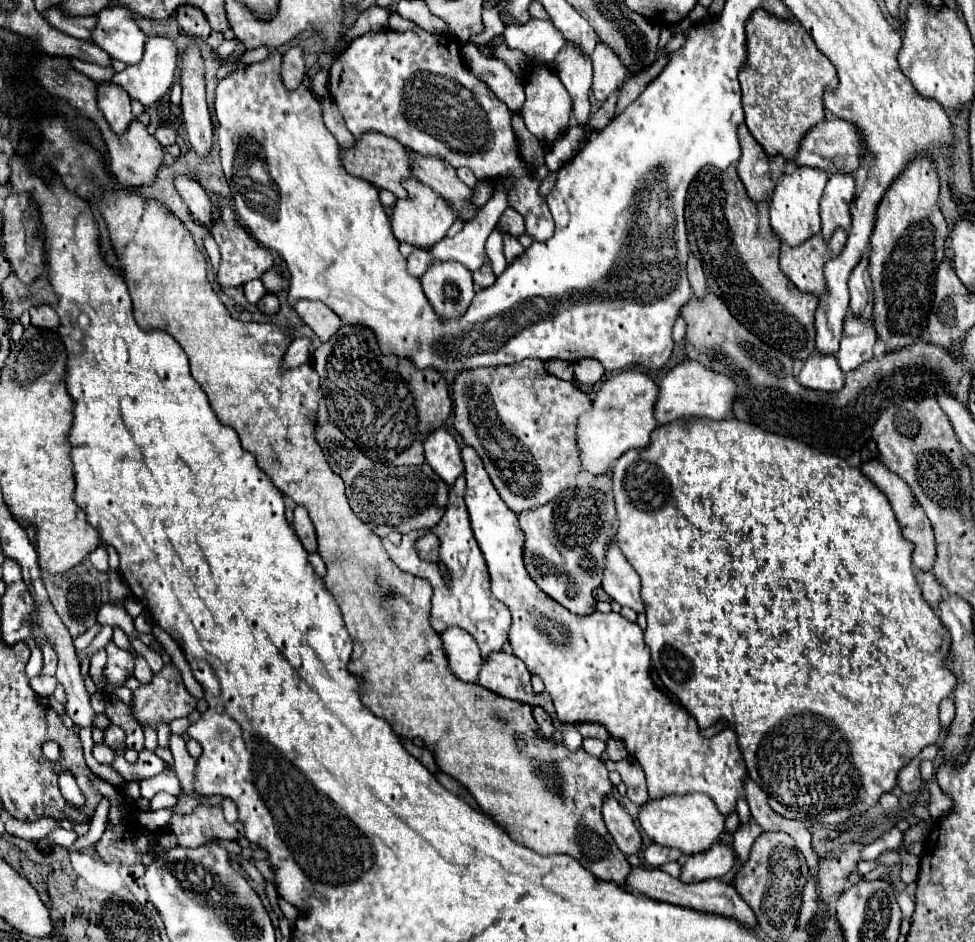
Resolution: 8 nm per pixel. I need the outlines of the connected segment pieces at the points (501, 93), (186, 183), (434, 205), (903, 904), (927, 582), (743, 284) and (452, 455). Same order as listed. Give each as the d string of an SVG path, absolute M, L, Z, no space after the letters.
M468 42L462 46L464 64L488 84L488 88L512 110L518 112L524 104L524 84L512 76L502 60L484 54L476 44Z
M178 176L176 190L184 198L184 202L188 204L192 218L196 222L200 222L200 226L206 226L212 222L212 204L210 204L210 198L200 184L196 184L194 180L190 180L186 176Z
M408 180L404 182L404 188L408 188L410 198L408 200L398 200L394 206L394 214L390 218L392 222L392 232L400 242L408 242L414 248L432 248L438 244L442 238L446 238L448 228L454 224L458 218L452 208L426 184L420 184L420 180Z
M898 892L898 904L900 904L900 908L902 908L904 918L910 920L912 914L914 914L914 900L908 896L908 892Z
M918 572L918 584L922 588L922 594L924 594L924 600L936 610L940 600L942 600L942 586L936 582L934 574L932 572Z
M706 168L700 170L690 184L686 196L686 228L688 228L690 250L702 262L708 288L724 300L734 318L768 346L784 352L790 358L806 360L810 352L816 348L814 312L818 308L818 298L814 294L800 292L778 268L780 242L770 230L768 204L752 204L736 170Z
M438 428L428 436L428 440L424 442L424 456L426 462L432 466L432 470L448 486L452 486L456 478L464 472L460 460L460 446L446 428Z

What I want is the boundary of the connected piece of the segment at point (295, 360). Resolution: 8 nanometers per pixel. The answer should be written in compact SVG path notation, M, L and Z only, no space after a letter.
M296 338L286 356L284 356L284 366L286 368L292 368L296 364L302 364L302 362L308 362L310 360L310 346L312 346L312 340L310 338Z

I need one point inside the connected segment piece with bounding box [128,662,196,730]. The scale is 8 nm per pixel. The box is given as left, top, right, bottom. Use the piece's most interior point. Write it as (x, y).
(165, 698)

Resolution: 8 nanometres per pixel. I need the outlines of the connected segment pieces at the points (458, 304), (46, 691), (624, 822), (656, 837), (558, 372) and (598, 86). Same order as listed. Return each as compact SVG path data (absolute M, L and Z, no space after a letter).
M458 262L434 264L420 282L434 312L444 320L460 318L476 296L472 272Z
M48 676L48 681L37 681L37 678L30 679L31 688L38 694L38 696L48 696L49 698L53 695L57 685L57 679L54 676Z
M610 796L610 798L604 800L602 818L604 818L606 828L612 834L616 846L624 854L638 854L640 844L642 844L640 832L636 830L632 816L622 808L622 804L614 796Z
M706 794L666 796L662 800L648 800L640 806L638 820L652 842L668 848L678 848L682 854L692 856L712 848L724 836L724 816Z
M548 360L546 362L546 370L562 380L572 380L574 378L574 370L572 370L572 364L566 362L566 360Z
M600 40L590 58L592 58L592 66L594 66L592 94L596 96L596 100L604 102L612 92L618 90L620 82L626 80L630 70L620 60L620 56L616 56L616 52L610 52L610 48Z

